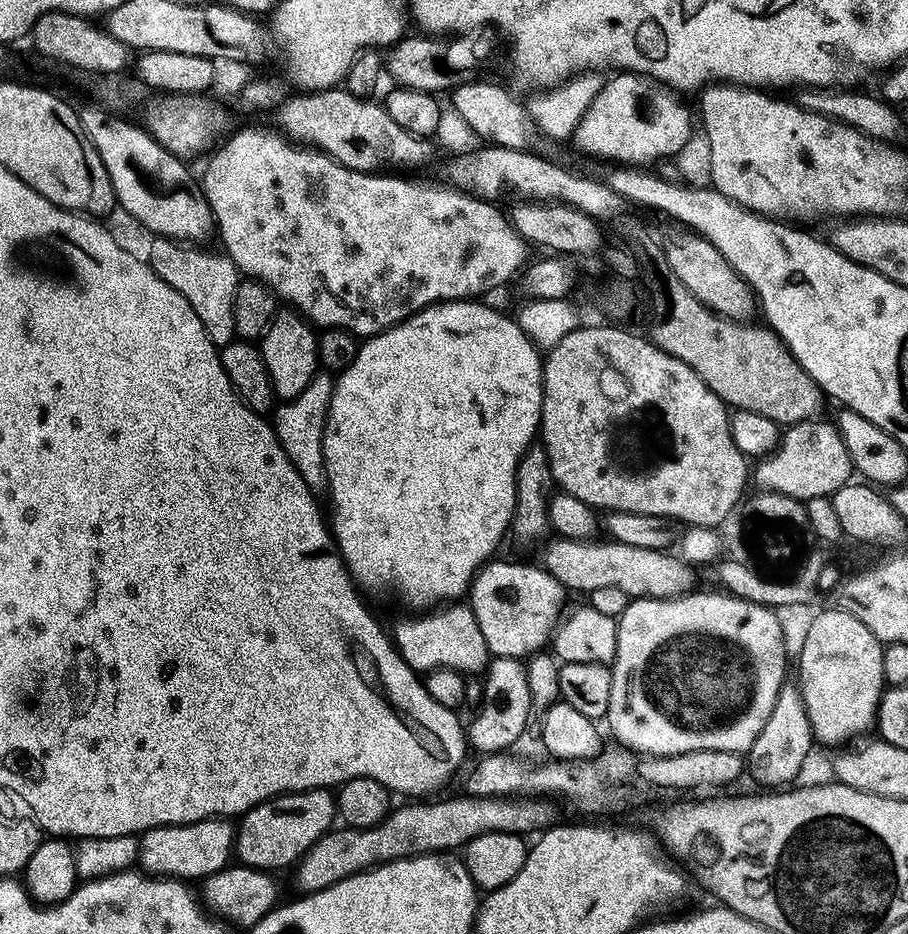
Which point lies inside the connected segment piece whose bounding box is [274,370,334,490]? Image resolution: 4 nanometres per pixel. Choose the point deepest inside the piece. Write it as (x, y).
(299, 424)

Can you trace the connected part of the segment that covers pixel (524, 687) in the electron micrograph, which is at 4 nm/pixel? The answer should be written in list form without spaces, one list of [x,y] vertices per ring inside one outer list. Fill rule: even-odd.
[[[492,656],[486,675],[483,677],[483,703],[475,709],[476,717],[466,728],[466,739],[477,753],[491,754],[508,752],[511,744],[516,744],[528,728],[528,719],[534,716],[528,670],[523,659],[514,656]]]

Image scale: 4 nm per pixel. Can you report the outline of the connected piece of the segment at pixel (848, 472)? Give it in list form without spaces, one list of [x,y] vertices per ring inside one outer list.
[[[804,420],[783,431],[773,452],[763,457],[753,469],[753,483],[756,482],[761,491],[772,491],[787,499],[807,502],[816,497],[827,498],[851,481],[853,464],[840,431],[833,421],[823,420]]]

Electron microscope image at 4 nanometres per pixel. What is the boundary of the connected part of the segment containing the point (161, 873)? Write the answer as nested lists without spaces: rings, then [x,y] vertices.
[[[228,818],[152,828],[139,837],[139,867],[145,873],[161,878],[175,878],[185,882],[203,881],[205,877],[229,866],[236,847],[236,831],[233,821]]]

